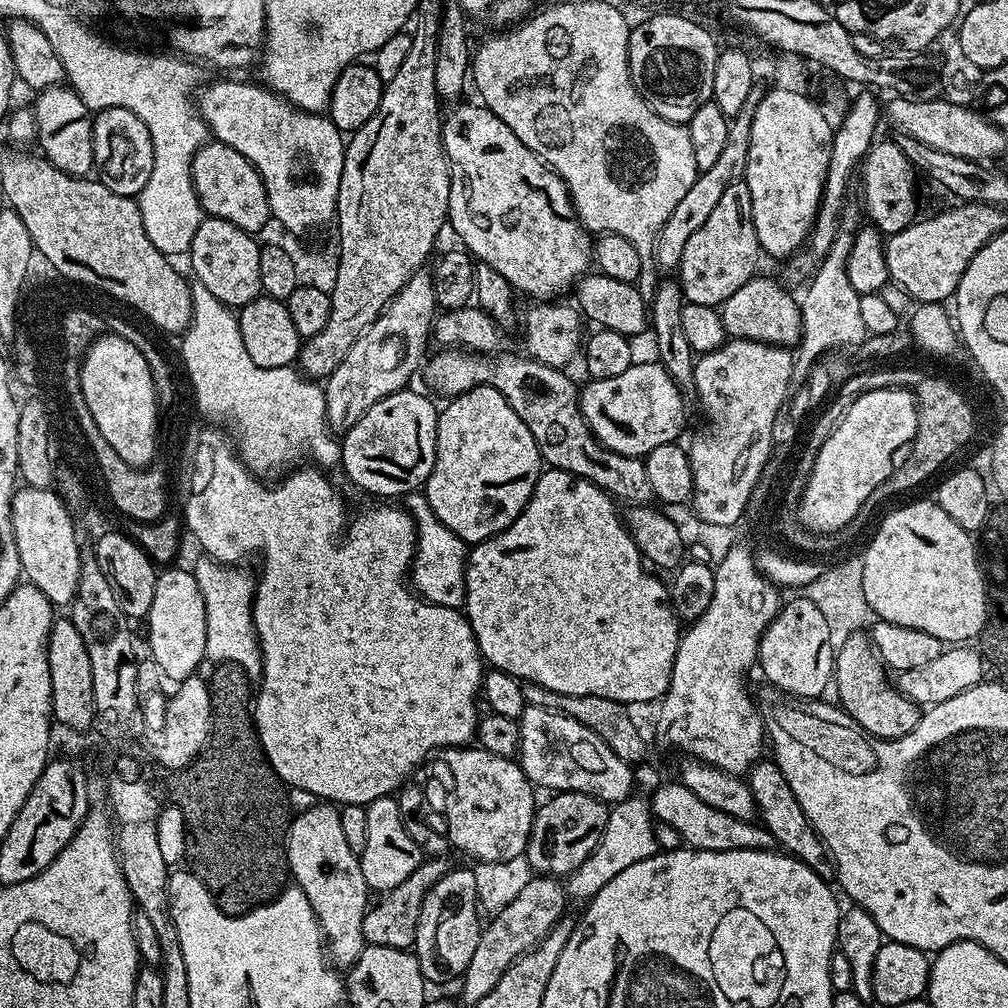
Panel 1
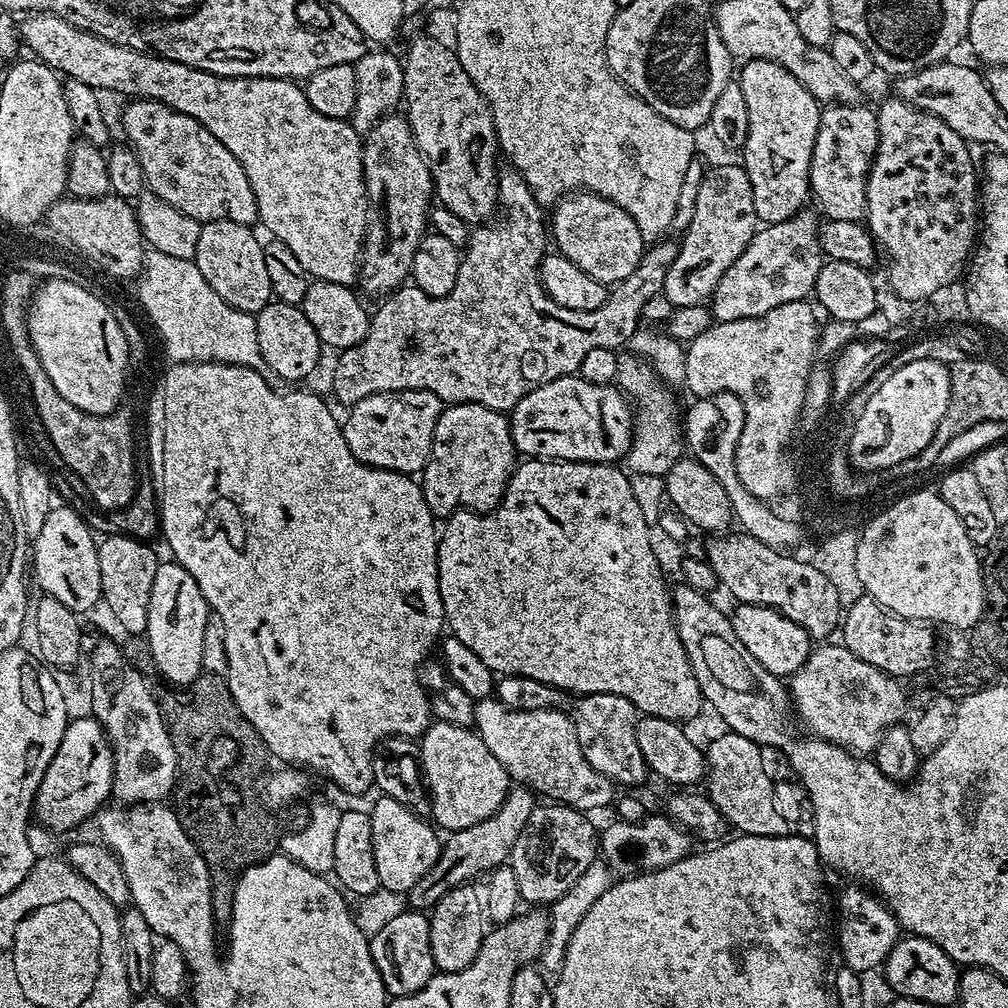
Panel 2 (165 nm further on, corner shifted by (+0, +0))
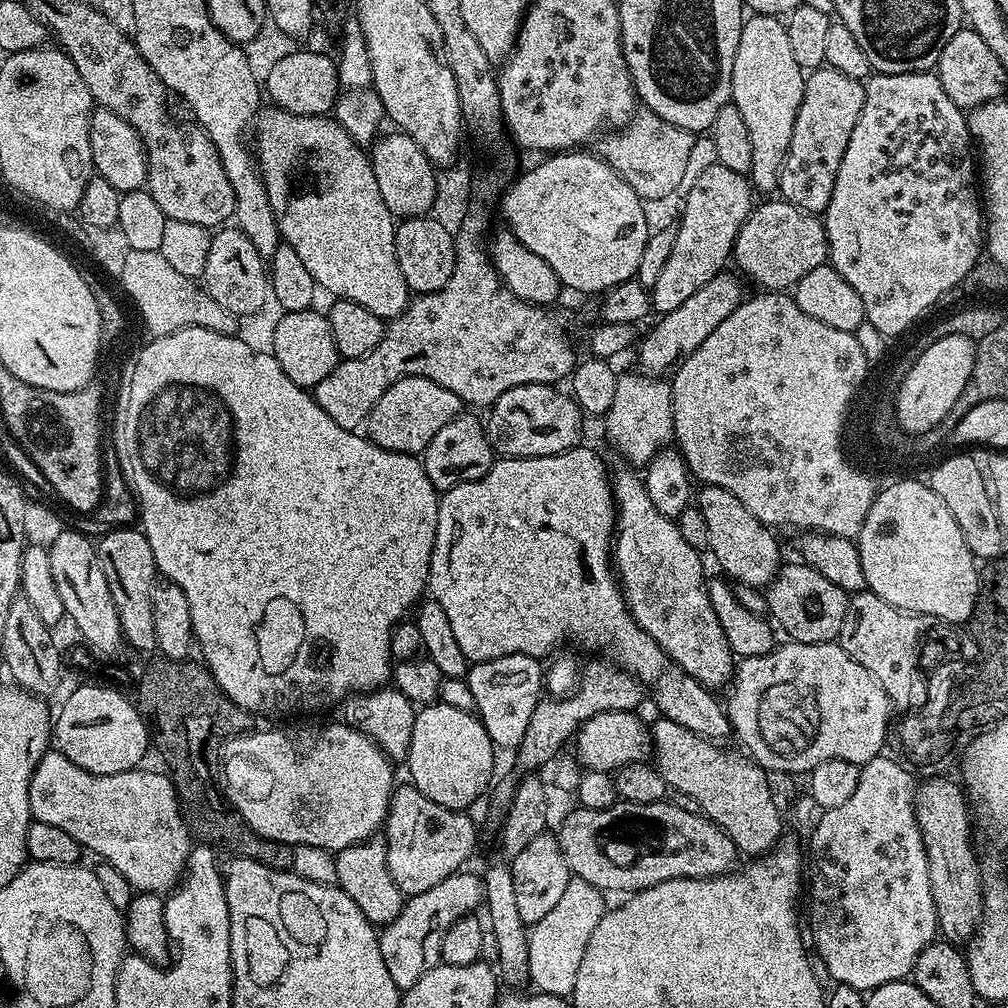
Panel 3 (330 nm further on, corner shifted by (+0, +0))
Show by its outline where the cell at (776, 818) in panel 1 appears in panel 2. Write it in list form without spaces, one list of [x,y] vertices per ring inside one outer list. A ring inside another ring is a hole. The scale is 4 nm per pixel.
[[[724,730],[721,733],[721,736],[706,748],[706,785],[708,784],[706,792],[714,802],[714,806],[723,814],[725,821],[731,827],[733,824],[737,828],[735,830],[737,833],[746,836],[789,835],[788,820],[776,809],[776,792],[772,789],[772,780],[768,777],[767,770],[764,769],[765,753],[761,745],[731,730]]]

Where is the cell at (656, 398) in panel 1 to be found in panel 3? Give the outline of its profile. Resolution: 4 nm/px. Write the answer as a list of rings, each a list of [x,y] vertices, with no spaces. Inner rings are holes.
[[[523,384],[506,390],[506,394],[490,405],[492,412],[486,416],[486,431],[488,441],[492,444],[493,453],[504,458],[519,458],[521,456],[553,456],[568,448],[575,448],[581,443],[580,420],[582,413],[576,401],[567,391],[559,392],[559,387],[550,384]]]

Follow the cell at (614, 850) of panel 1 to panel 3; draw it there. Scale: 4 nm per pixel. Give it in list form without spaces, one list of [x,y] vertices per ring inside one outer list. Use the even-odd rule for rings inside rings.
[[[573,875],[569,877],[565,893],[559,898],[557,905],[542,918],[542,921],[531,927],[528,936],[528,976],[537,991],[565,998],[571,995],[586,944],[605,914],[604,898],[603,891]]]

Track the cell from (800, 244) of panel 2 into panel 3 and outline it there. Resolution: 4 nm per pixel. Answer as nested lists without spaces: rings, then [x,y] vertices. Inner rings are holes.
[[[722,271],[710,278],[706,286],[694,290],[694,294],[690,294],[690,298],[682,302],[682,306],[663,313],[659,317],[660,321],[645,336],[643,333],[639,337],[638,347],[635,349],[636,356],[640,359],[639,371],[660,378],[665,375],[663,372],[667,368],[675,369],[681,360],[694,354],[694,350],[698,350],[698,346],[702,346],[702,342],[710,338],[710,333],[718,327],[718,322],[725,320],[740,305],[740,301],[745,299],[746,292],[740,289],[739,282],[741,283],[731,271]]]

